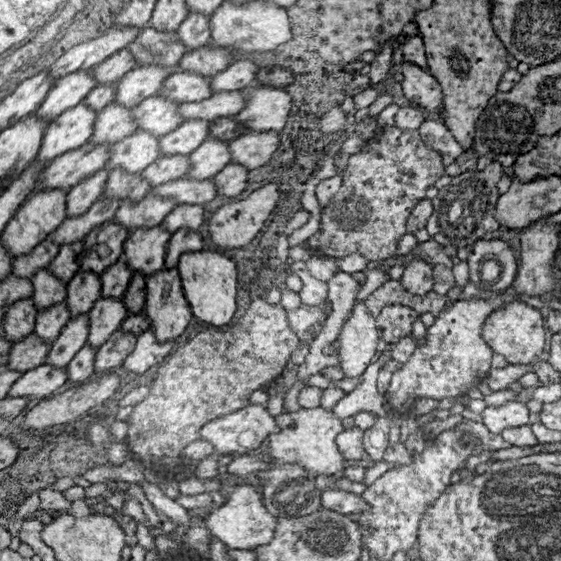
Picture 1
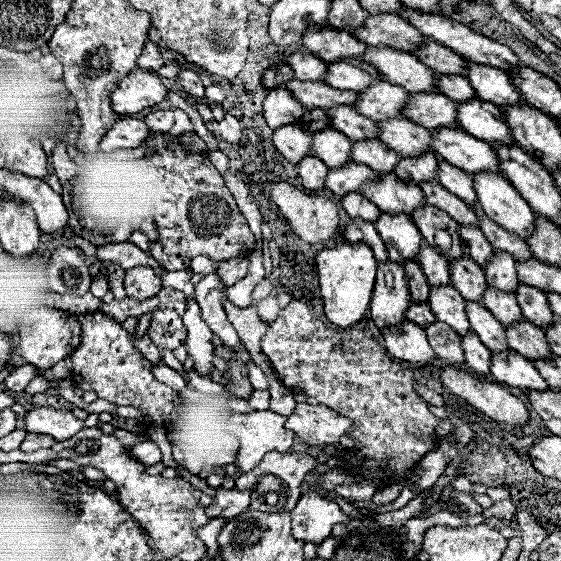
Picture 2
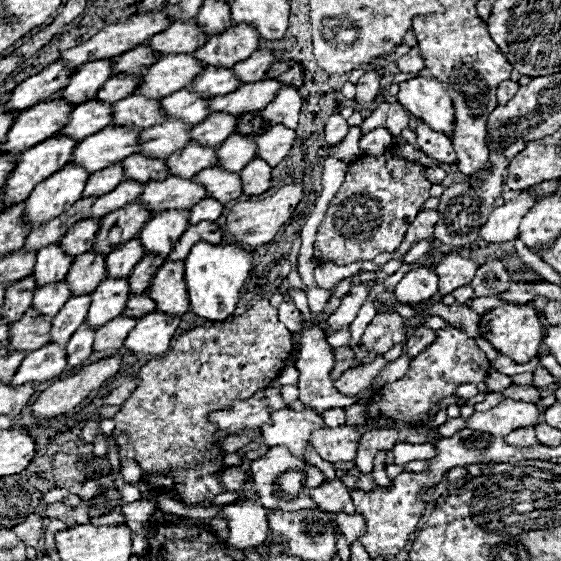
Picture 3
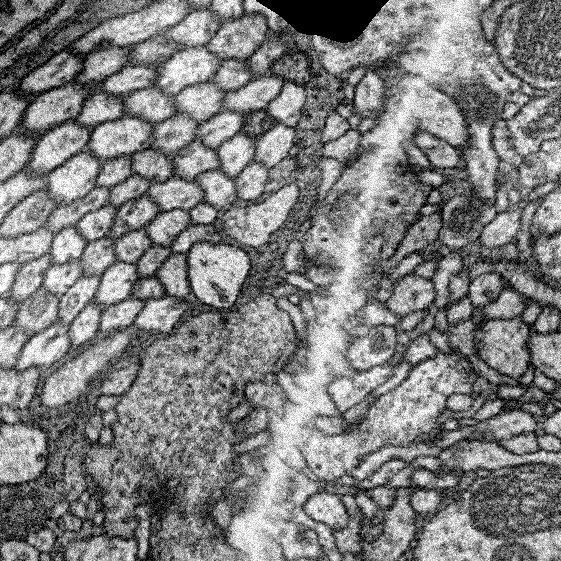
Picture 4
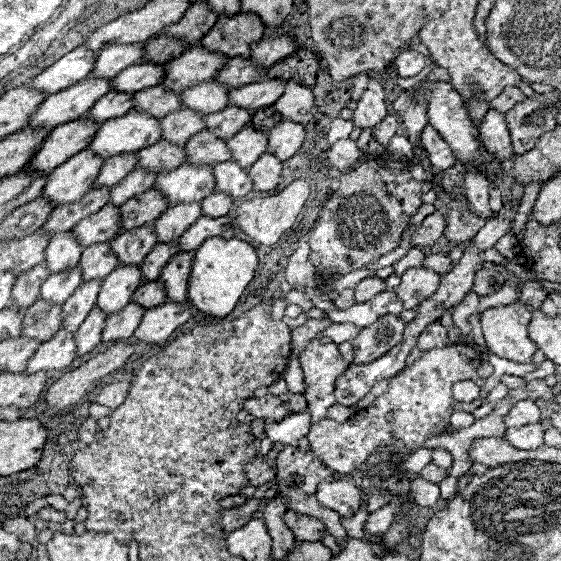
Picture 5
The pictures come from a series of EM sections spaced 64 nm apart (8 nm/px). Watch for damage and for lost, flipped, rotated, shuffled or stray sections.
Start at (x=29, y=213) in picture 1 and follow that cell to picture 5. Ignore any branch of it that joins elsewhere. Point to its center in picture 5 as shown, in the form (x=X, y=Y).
(x=67, y=183)

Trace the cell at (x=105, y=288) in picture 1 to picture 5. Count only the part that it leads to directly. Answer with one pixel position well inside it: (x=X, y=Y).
(x=130, y=247)

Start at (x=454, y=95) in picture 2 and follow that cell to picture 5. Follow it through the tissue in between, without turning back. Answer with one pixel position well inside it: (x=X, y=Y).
(x=138, y=77)

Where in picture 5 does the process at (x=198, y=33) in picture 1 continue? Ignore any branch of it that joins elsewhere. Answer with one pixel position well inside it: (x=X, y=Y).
(x=224, y=1)

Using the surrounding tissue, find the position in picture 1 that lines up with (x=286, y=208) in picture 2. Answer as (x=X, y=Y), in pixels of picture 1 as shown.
(x=269, y=209)

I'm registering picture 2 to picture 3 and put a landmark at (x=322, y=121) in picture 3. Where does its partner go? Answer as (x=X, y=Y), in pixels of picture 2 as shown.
(x=241, y=124)

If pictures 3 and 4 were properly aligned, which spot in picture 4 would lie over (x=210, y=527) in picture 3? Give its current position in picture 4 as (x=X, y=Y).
(x=209, y=520)

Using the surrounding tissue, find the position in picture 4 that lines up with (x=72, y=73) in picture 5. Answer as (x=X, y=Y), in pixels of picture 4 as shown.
(x=70, y=69)

